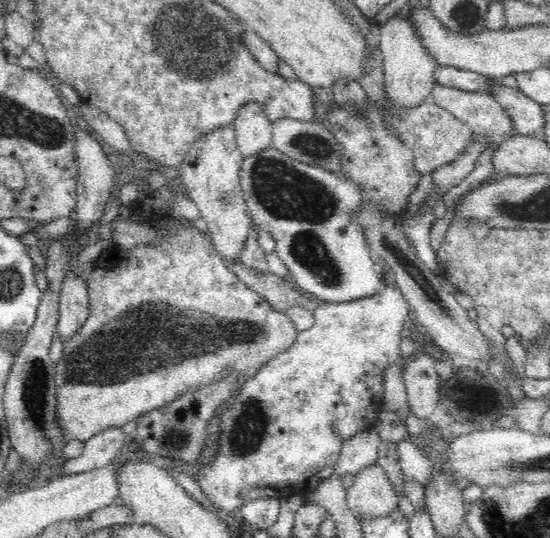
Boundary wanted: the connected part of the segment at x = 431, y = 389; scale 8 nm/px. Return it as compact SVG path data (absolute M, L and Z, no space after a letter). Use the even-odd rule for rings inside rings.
M422 351L421 356L404 367L403 378L409 406L420 419L432 415L440 400L442 381L435 365L436 359Z

